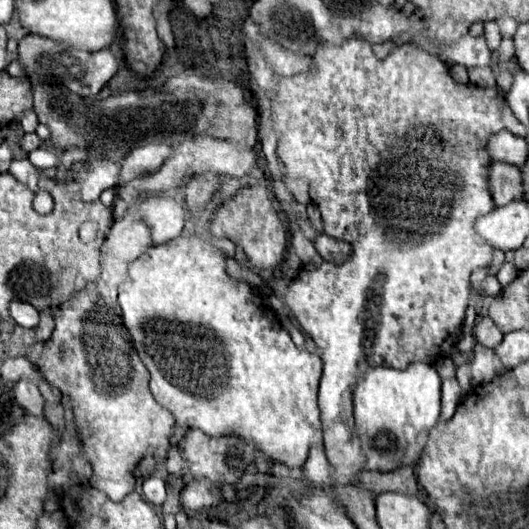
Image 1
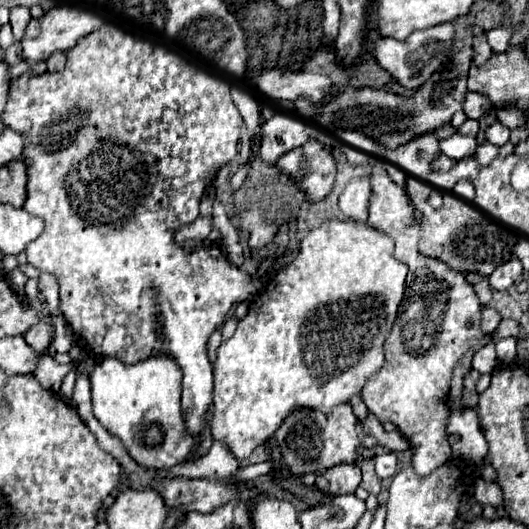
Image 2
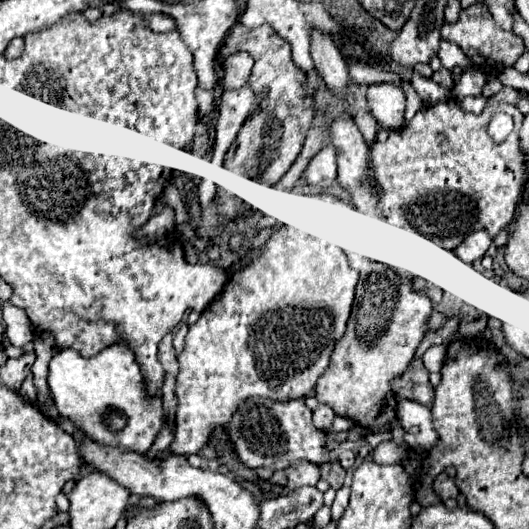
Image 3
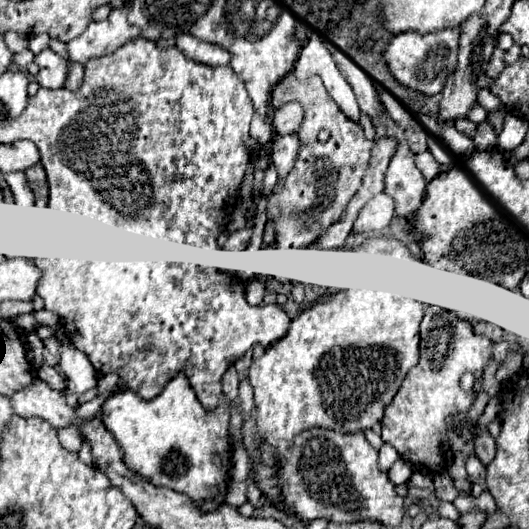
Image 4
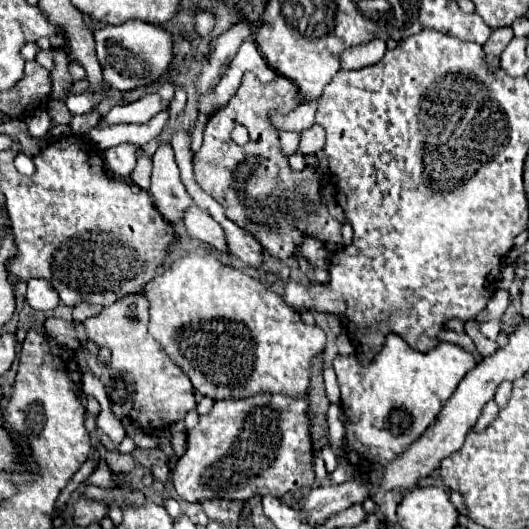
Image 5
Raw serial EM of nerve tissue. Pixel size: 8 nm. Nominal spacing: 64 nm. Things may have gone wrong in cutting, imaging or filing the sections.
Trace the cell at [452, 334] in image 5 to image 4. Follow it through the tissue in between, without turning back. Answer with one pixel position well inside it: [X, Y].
[85, 411]

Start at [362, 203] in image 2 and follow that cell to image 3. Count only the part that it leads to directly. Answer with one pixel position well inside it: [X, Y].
[322, 170]

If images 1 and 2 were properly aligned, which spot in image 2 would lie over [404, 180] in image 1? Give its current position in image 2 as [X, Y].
[115, 169]

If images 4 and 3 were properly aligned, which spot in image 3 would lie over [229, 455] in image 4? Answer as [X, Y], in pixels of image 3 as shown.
[167, 410]

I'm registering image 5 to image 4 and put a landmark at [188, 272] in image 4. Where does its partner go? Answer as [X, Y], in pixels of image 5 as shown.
[379, 241]

